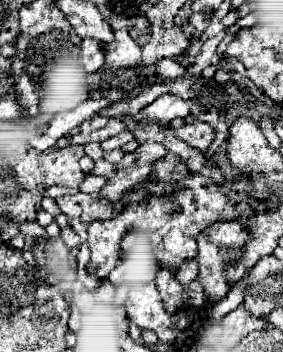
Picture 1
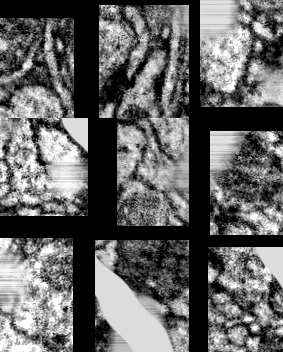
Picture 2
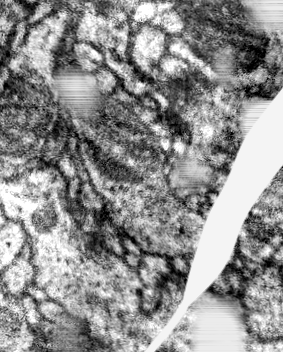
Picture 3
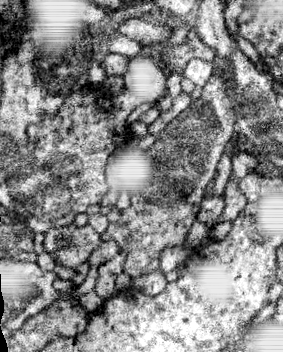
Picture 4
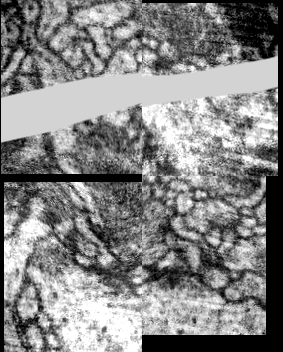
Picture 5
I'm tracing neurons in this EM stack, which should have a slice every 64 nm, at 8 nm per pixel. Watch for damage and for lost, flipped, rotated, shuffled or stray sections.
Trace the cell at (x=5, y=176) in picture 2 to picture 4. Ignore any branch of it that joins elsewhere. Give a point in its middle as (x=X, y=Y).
(x=196, y=72)

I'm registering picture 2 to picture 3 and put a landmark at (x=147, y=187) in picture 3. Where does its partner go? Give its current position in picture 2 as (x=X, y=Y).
(x=280, y=209)

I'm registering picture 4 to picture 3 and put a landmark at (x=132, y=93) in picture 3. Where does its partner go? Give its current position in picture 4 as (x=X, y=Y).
(x=163, y=108)

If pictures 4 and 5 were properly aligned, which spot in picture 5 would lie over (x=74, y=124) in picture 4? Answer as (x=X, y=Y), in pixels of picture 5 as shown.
(x=203, y=124)

